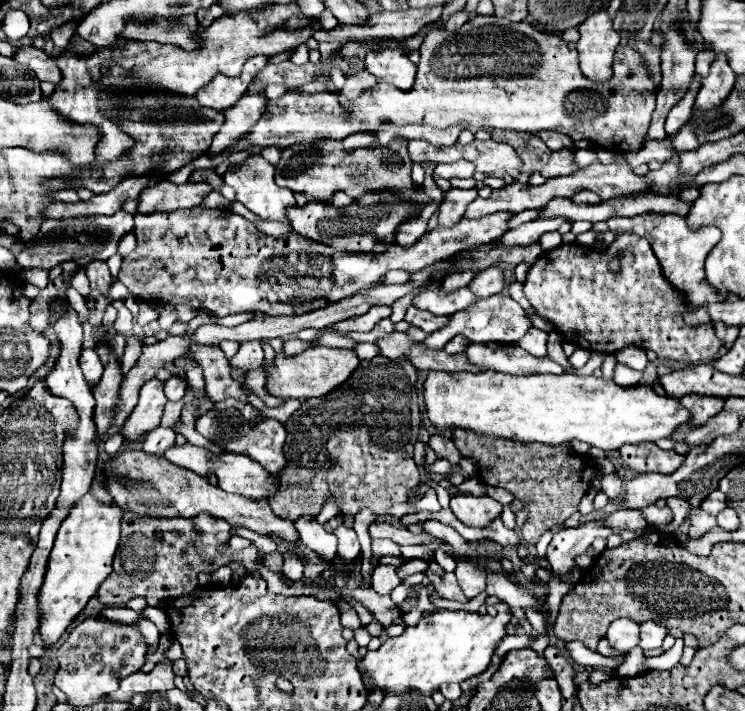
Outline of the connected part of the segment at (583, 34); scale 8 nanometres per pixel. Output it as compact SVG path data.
M602 4L600 10L578 26L580 70L594 82L606 82L612 76L612 56L620 44L620 34L612 28L612 18L606 8L608 6Z

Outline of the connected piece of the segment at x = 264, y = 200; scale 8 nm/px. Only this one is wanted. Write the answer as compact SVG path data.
M250 154L240 164L232 164L224 174L224 182L236 190L236 200L242 202L250 212L258 214L264 220L278 220L278 222L288 224L286 208L296 204L294 194L288 188L282 190L280 186L276 186L276 182L274 182L274 166L268 160L264 160L260 154Z

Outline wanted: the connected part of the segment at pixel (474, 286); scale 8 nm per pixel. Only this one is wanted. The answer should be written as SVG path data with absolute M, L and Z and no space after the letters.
M490 266L488 270L482 270L476 280L472 280L470 290L476 294L476 298L486 298L492 294L500 294L506 286L504 270L498 266Z

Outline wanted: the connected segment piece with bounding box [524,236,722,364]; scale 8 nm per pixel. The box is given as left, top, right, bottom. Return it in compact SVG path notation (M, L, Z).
M618 236L618 238L620 238L620 240L616 240L616 246L620 244L620 250L624 250L626 246L632 246L632 244L636 246L636 266L630 264L630 262L624 262L624 264L620 264L620 270L618 270L618 272L612 272L612 270L608 268L608 262L610 262L612 258L616 258L614 250L598 252L598 250L594 250L594 248L590 248L590 246L562 244L562 246L554 248L554 250L550 250L550 252L544 252L544 254L534 262L534 266L530 268L530 272L528 272L528 276L526 276L526 282L524 282L524 294L526 294L528 302L536 308L536 312L538 312L542 318L546 318L548 322L552 322L554 328L556 328L558 332L562 332L568 342L572 342L572 344L576 344L576 346L580 346L580 348L584 348L584 350L596 350L596 352L604 352L604 354L614 354L616 350L620 350L620 348L624 348L624 346L638 346L638 348L644 348L644 350L654 350L654 352L658 354L658 358L682 360L682 362L686 362L686 364L702 364L702 362L706 362L706 360L712 362L712 358L716 358L718 352L720 352L720 348L722 348L722 342L716 338L712 324L698 324L698 326L694 328L694 326L688 326L688 324L684 322L684 314L690 312L690 308L688 308L688 304L686 304L686 296L684 296L684 292L678 292L678 290L664 278L664 274L662 274L662 270L660 270L660 262L658 262L658 258L654 256L654 252L652 252L652 248L650 248L650 244L648 244L646 238L640 238L640 236L636 236L636 238L634 238L634 236Z

